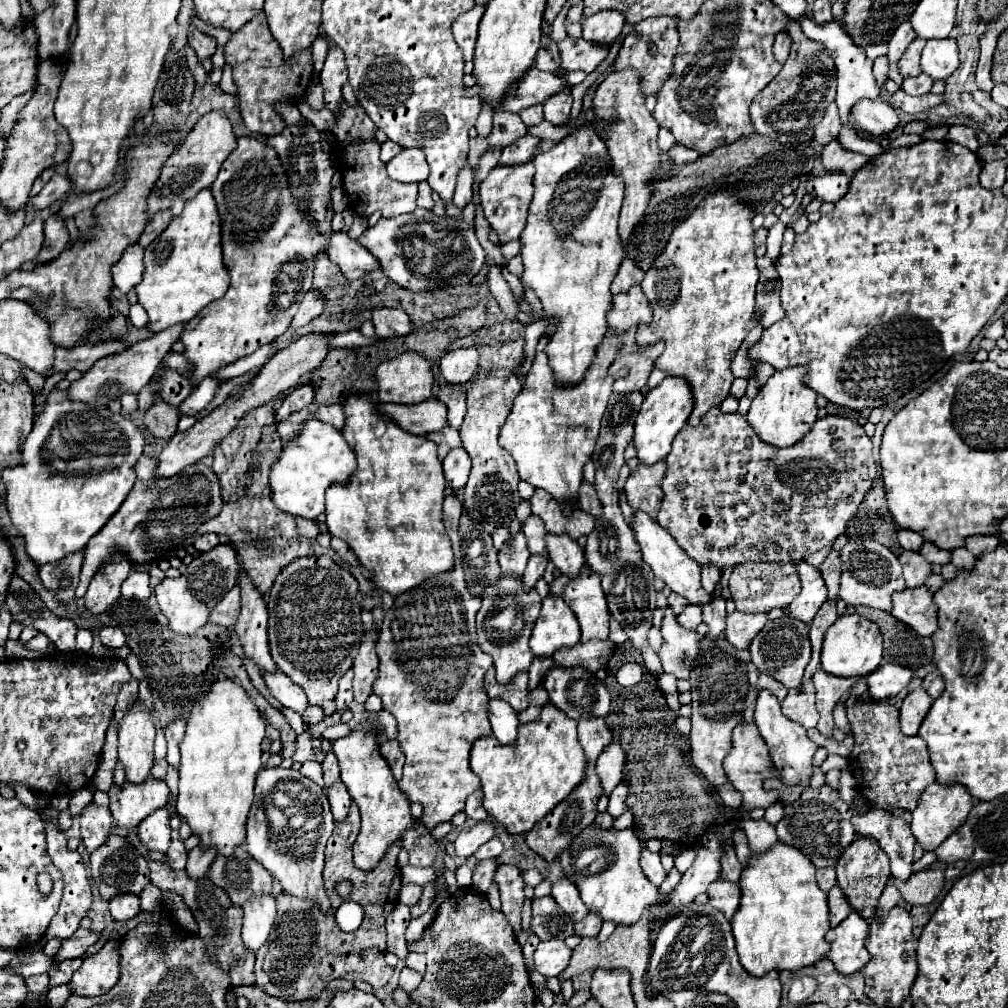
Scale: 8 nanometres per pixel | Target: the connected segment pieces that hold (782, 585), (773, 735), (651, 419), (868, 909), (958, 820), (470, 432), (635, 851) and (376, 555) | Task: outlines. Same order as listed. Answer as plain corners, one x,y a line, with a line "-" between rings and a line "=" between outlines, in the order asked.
745,562
733,568
733,574
729,578
729,590
739,612
769,612
773,608
789,606
799,594
801,582
795,564
=
759,690
757,692
755,724
757,724
759,734
763,736
767,748
769,748
771,762
781,772
779,778
771,778
769,782
765,782
765,788
779,790
779,796
781,796
783,804
795,802
799,798
799,794
807,788
807,782
809,782
809,776
811,776
811,770
813,770
811,758
813,758
817,746
807,738
805,728
801,724
795,724
795,722
791,722
789,718
783,716
781,704
779,704
777,696
771,690
=
667,376
659,386
649,390
639,410
639,416
635,420
635,434
633,434
633,444
635,444
637,458
641,464
653,466
669,454
675,434
677,430
683,428
691,410
693,410
693,394
691,394
689,384
681,378
=
855,838
847,848
845,854
841,854
837,866
837,884
845,892
847,900
851,902
853,910
859,912
863,918
871,918
877,910
877,900
881,896
881,890
885,888
889,880
889,858
881,852
877,842
873,838
=
933,782
931,786
925,788
917,808
913,810
911,832
917,838
917,842
923,846
923,850
931,852
965,822
971,808
973,808
973,796
969,794
969,790
965,790
965,786
957,786
957,784
941,786
939,782
=
481,370
475,386
467,392
467,416
461,424
461,440
463,448
473,460
473,468
469,474
469,482
463,492
465,512
467,516
485,528
487,534
493,534
497,528
509,528
515,518
515,508
521,502
517,492
519,474
513,458
497,444
497,436
509,410
513,406
513,398
521,392
521,382
511,370
=
587,826
559,856
559,862
565,870
565,876
579,888
581,900
585,902
587,910
595,916
615,922
617,926
633,926
645,908
657,904
659,888
645,878
639,866
639,852
641,842
631,828
627,830
601,830
=
351,396
345,402
345,416
347,420
341,434
357,456
357,472
347,484
333,484
325,494
329,534
345,540
361,566
371,572
373,586
391,596
413,590
413,586
419,586
437,574
449,574
449,570
453,570
453,550
441,520
445,476
441,462
437,460
437,446
425,436
401,430
389,418
379,418
375,402
369,396

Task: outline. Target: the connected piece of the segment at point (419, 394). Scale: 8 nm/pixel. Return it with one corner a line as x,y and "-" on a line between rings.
403,352
397,358
381,362
375,372
373,380
377,384
377,396
379,402
395,402
395,404
417,404
431,398
431,386
433,386
433,374
429,368
429,362
425,356
417,352

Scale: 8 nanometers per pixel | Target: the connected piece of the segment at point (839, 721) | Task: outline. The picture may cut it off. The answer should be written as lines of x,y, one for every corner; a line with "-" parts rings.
837,704
837,708
833,710
833,718
835,718
835,726
837,726
839,730
843,730
845,734
849,734
849,722
847,722
845,706
843,706
843,704

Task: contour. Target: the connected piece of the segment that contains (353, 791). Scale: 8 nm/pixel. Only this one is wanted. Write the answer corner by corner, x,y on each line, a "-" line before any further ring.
361,724
349,736
335,740
333,752
339,760
341,780
361,810
361,832
353,844
353,860
359,870
369,872
381,862
381,858
385,858
389,846
401,842
405,830
417,828
421,824
411,816
411,802
405,798
405,794
401,794
387,760
379,754
377,740
369,724

